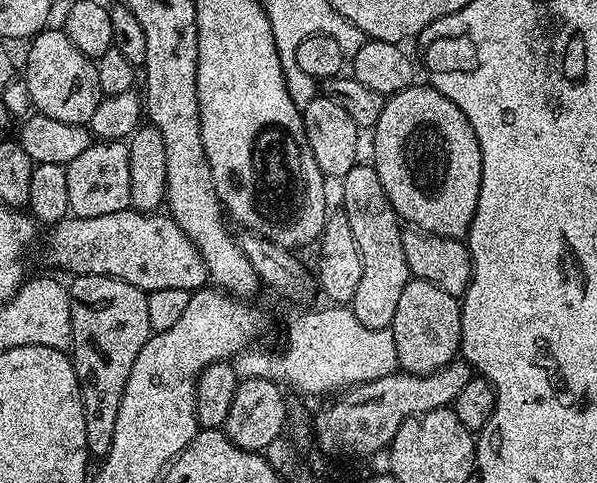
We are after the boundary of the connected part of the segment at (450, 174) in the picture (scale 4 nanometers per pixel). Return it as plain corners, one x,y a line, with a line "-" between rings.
415,82
394,96
386,97
386,105
374,123
372,135
372,163
376,174
380,174
380,186
384,186
384,194
388,194
388,202
392,202
399,221
437,236
465,237
469,233
470,223
476,214
476,202
480,198
482,151
460,106
444,98
444,94
430,87
429,83

